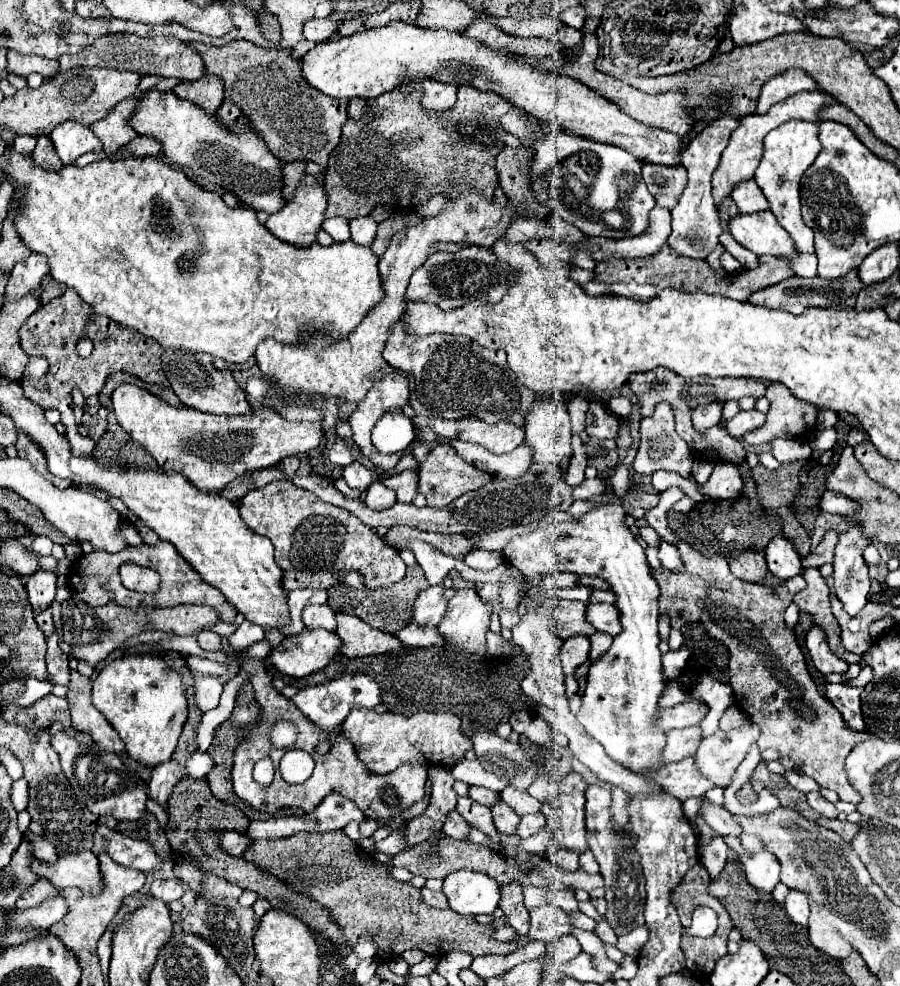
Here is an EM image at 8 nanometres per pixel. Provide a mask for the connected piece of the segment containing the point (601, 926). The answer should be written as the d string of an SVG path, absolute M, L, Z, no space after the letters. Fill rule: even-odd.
M602 918L602 920L598 920L596 922L596 928L594 928L594 932L596 932L596 936L602 940L602 942L608 942L608 944L616 944L616 932L612 930L612 926L608 924L608 920L606 918Z

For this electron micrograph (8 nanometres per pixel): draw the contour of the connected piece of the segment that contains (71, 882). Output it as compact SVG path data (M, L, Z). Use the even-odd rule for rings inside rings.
M90 850L58 856L58 860L52 864L34 858L30 866L36 876L46 878L56 888L82 888L90 894L100 890L98 858Z

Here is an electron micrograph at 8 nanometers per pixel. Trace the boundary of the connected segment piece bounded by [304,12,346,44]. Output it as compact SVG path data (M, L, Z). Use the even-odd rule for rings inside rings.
M334 12L334 14L330 14L328 18L324 18L324 20L316 20L316 18L312 18L312 20L308 20L306 24L304 24L304 38L308 40L308 42L326 42L326 40L330 40L332 38L332 34L338 30L338 24L342 22L346 18L346 14L342 14L342 12Z

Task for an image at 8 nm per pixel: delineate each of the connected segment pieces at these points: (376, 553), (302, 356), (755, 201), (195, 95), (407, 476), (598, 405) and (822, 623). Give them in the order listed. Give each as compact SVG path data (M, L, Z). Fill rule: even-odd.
M276 480L264 490L250 490L240 500L240 516L252 532L272 540L276 564L282 570L356 570L364 578L366 588L390 586L404 578L406 564L396 548L382 544L372 528L348 514L348 510L322 502L290 480Z
M476 190L460 192L458 198L450 198L446 208L438 216L424 218L422 222L396 232L384 252L378 258L378 272L384 290L384 298L364 316L356 330L346 336L330 336L324 332L310 332L298 338L296 344L284 344L274 338L266 338L258 350L256 360L262 374L276 382L286 396L290 394L326 394L336 396L346 402L360 402L370 386L384 378L386 374L398 372L388 366L382 358L384 344L388 340L390 326L402 318L406 310L406 288L412 272L420 268L428 256L438 250L438 244L468 244L492 248L496 238L502 238L512 224L512 220L528 218L528 210L510 200L500 202L496 196L492 200L476 194Z
M746 180L746 182L740 182L734 190L732 190L732 200L736 202L738 210L742 214L752 214L752 212L762 212L762 210L768 210L768 200L764 198L762 190L752 182L752 180Z
M204 74L200 80L194 82L180 82L174 92L182 100L194 102L210 114L214 114L214 110L220 108L220 102L224 102L224 82L222 78L216 78L212 74Z
M404 470L400 474L387 477L383 483L396 490L397 501L400 503L412 503L412 498L418 492L418 474L414 470Z
M592 400L586 414L586 432L596 438L616 438L620 428L620 416L610 414L602 400Z
M804 568L804 580L808 582L808 586L798 592L794 596L794 604L806 612L806 614L812 614L814 618L814 624L820 626L824 632L826 632L826 640L830 644L830 650L844 662L848 664L858 664L862 658L856 656L856 654L848 654L844 648L842 648L842 642L840 642L840 626L830 610L830 588L826 584L826 578L820 576L820 570L818 568Z

